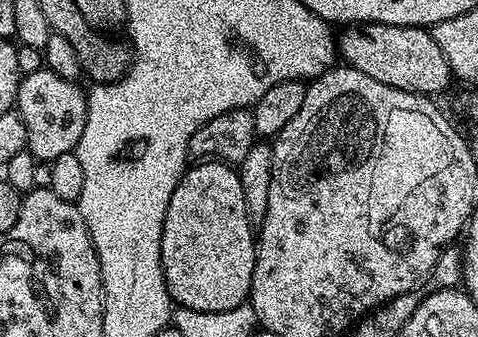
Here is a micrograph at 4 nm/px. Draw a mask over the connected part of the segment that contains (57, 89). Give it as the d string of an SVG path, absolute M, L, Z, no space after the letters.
M45 69L36 73L28 73L22 77L22 82L18 84L18 98L16 100L16 110L18 116L24 121L26 130L26 150L39 161L45 159L58 159L61 155L66 155L77 148L80 137L84 133L86 124L86 97L87 92L78 88L79 84L72 79L58 77L56 73Z

